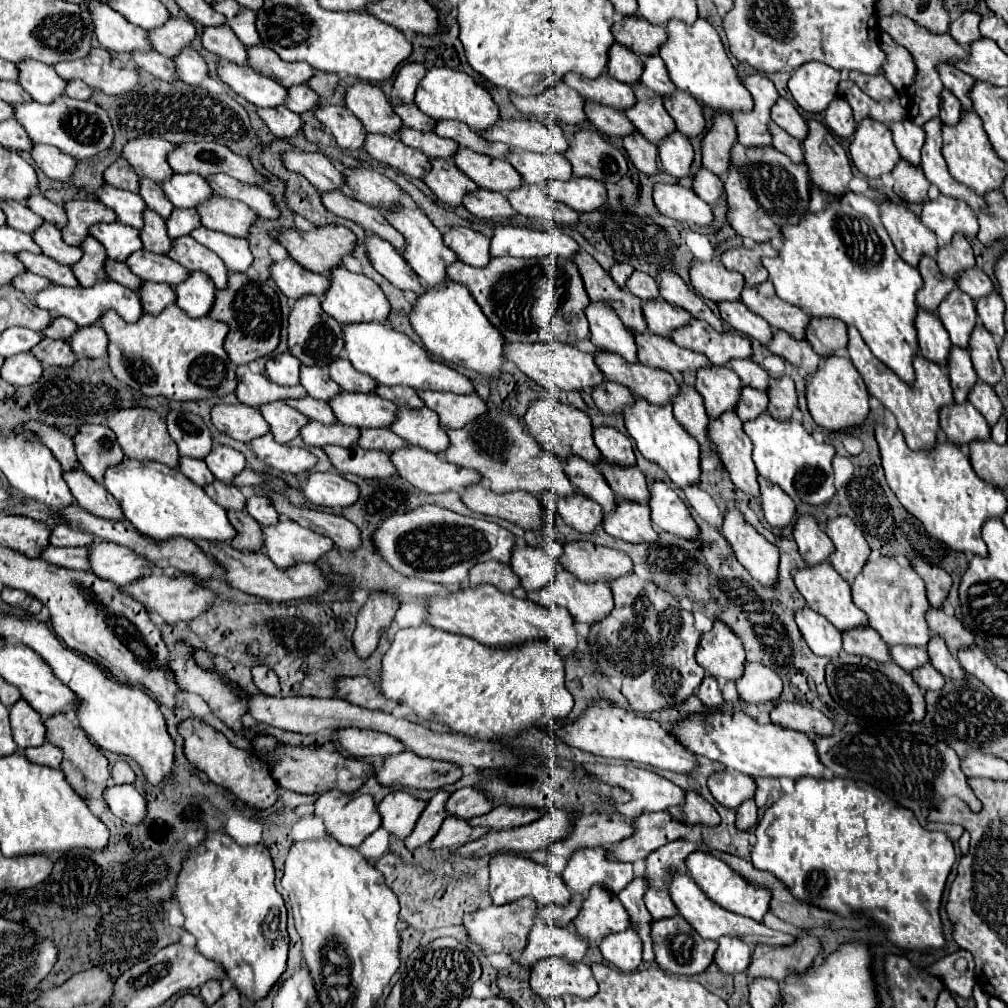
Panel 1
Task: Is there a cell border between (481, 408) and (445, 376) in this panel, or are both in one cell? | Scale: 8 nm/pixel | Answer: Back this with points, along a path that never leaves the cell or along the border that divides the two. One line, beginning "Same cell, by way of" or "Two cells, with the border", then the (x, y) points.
Two cells, with the border (418, 391), (444, 391), (453, 392), (454, 394), (461, 395), (470, 395), (477, 393)

